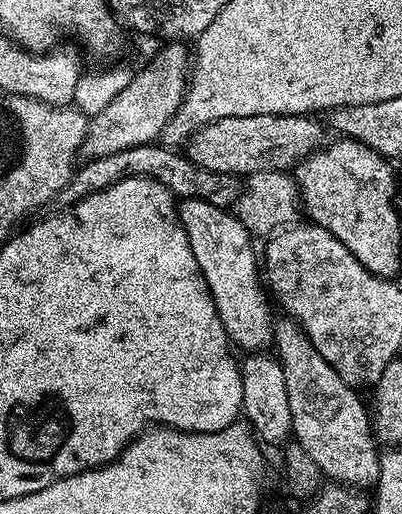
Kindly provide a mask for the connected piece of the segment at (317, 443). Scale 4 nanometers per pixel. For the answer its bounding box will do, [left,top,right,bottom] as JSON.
[273,320,380,488]

